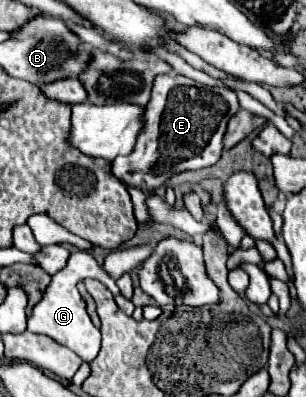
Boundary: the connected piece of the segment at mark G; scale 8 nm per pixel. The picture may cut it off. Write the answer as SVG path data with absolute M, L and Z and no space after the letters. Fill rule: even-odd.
M76 251L76 253L70 255L68 265L64 267L64 271L52 275L52 283L48 285L42 301L32 309L32 317L28 319L28 331L52 337L60 345L66 345L68 349L78 353L86 363L90 363L100 351L100 331L94 327L92 319L88 317L86 305L84 305L84 301L78 293L78 287L76 287L86 277L94 277L94 279L102 282L114 296L121 295L116 281L110 279L100 269L100 265L96 263L96 259L92 257L90 251ZM76 269L78 269L78 273L76 273Z

